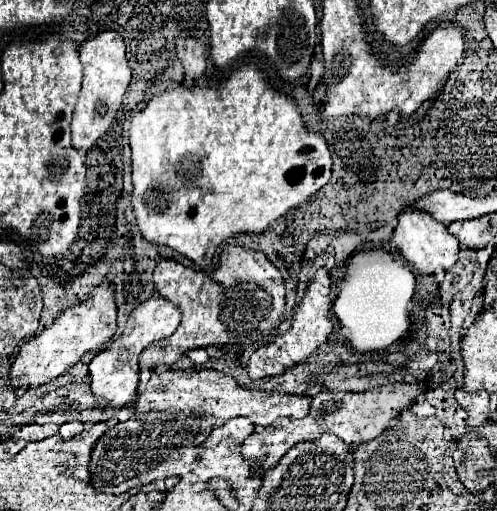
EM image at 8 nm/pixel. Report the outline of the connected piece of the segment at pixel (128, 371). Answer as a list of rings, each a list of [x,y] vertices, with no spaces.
[[[150,296],[148,300],[140,302],[128,316],[124,332],[112,340],[96,358],[90,362],[90,380],[92,380],[92,392],[98,398],[106,398],[110,406],[126,406],[136,396],[138,388],[138,356],[140,352],[156,342],[168,338],[180,324],[180,308],[174,306],[170,300],[162,296]]]

